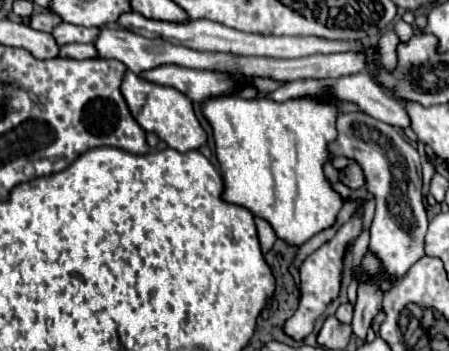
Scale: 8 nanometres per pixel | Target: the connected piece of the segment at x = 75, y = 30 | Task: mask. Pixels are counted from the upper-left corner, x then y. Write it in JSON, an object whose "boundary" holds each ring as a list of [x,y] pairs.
{"boundary":[[[63,23],[57,25],[53,29],[53,37],[59,45],[67,45],[67,43],[93,43],[99,37],[99,27],[79,27],[79,25],[71,25],[71,23]]]}

